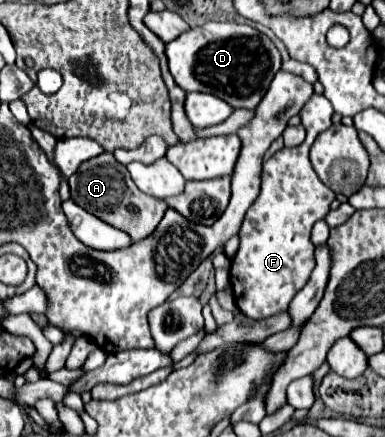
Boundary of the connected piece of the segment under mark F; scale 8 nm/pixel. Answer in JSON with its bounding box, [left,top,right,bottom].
[230,94,336,320]

